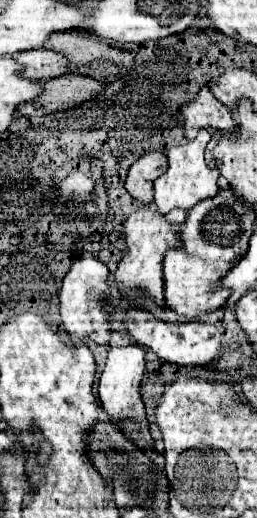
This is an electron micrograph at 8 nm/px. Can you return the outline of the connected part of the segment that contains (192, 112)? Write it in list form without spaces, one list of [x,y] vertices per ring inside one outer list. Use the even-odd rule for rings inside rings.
[[[201,86],[195,96],[181,106],[183,122],[185,122],[185,136],[191,140],[197,136],[199,128],[221,128],[221,130],[233,130],[235,122],[231,118],[231,110],[215,100],[213,92],[207,86]]]

